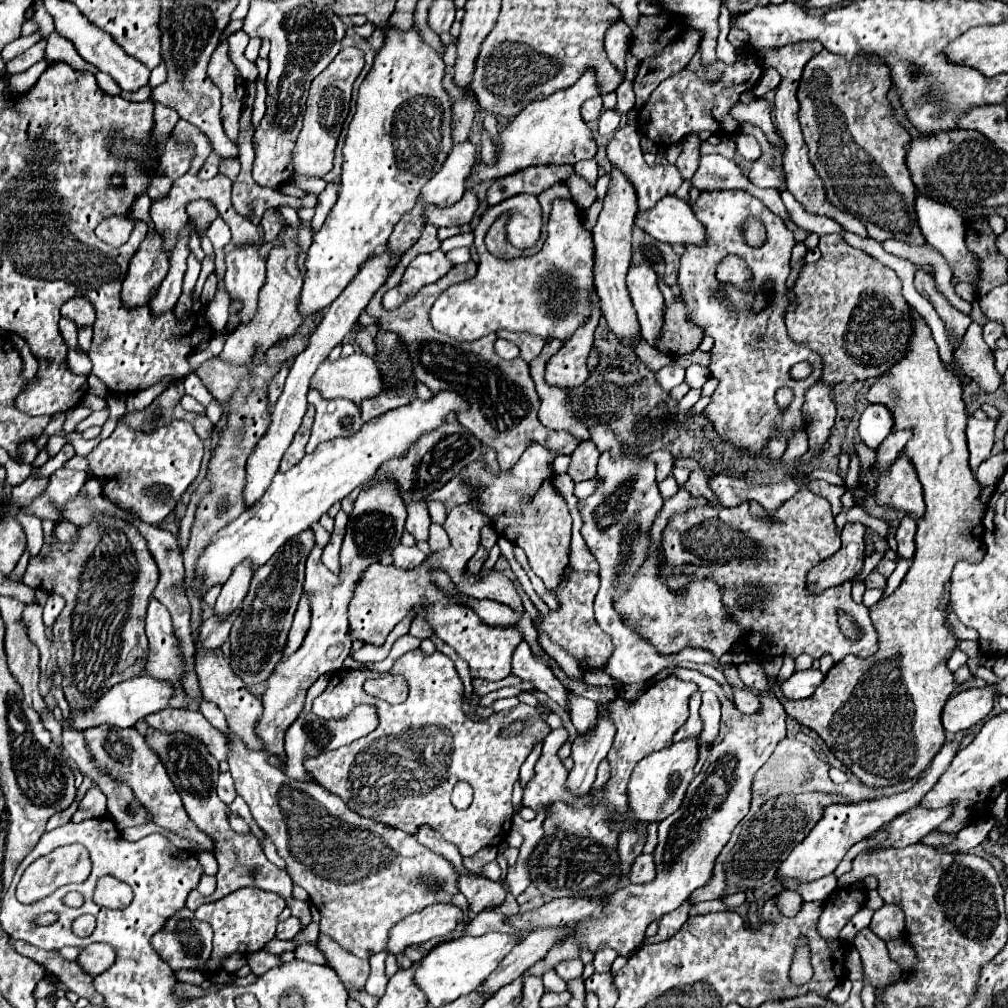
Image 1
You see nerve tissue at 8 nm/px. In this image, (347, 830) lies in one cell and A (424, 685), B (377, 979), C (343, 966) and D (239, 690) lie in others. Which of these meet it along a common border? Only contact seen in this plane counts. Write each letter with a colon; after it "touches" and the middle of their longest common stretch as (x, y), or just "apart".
A: touches (358, 813)
B: touches (375, 954)
C: touches (342, 947)
D: touches (228, 725)

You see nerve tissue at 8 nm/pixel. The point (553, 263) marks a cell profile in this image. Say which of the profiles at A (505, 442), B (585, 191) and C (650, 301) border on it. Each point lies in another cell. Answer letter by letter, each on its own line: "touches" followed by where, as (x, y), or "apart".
A: touches (447, 334)
B: touches (576, 205)
C: apart

